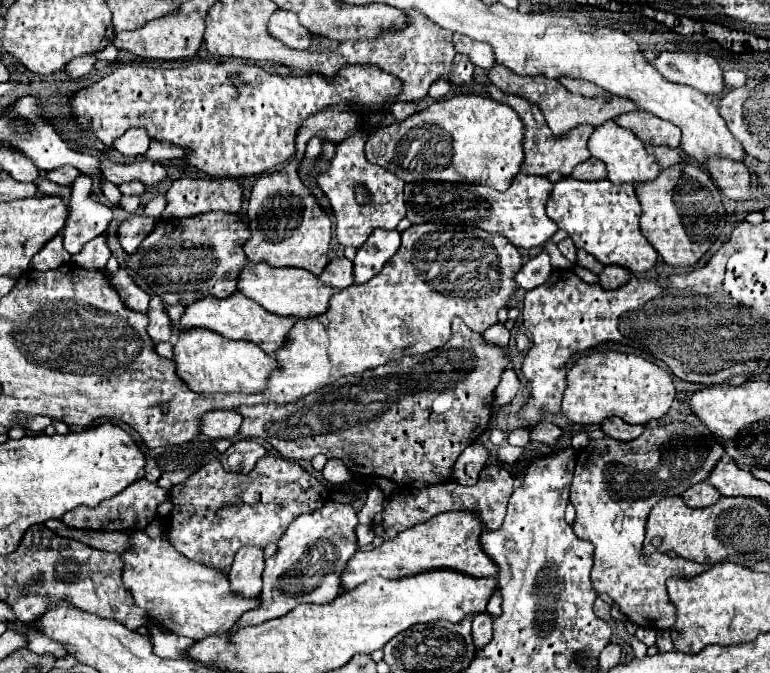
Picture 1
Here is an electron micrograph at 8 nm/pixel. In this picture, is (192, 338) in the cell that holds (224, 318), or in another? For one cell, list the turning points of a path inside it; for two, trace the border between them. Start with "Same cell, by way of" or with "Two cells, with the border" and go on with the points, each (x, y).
Two cells, with the border (177, 330), (187, 330), (193, 327), (209, 328), (225, 336), (225, 339), (243, 340), (257, 344), (266, 354), (274, 356)

